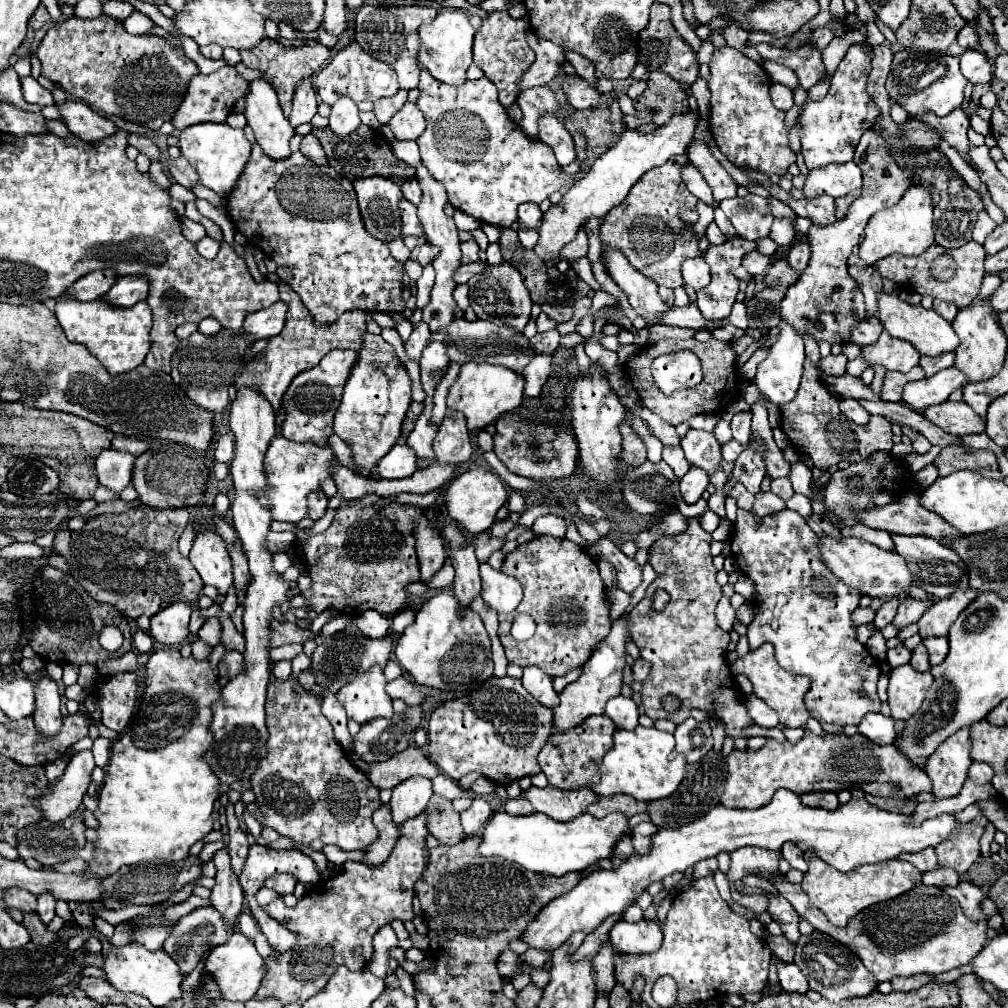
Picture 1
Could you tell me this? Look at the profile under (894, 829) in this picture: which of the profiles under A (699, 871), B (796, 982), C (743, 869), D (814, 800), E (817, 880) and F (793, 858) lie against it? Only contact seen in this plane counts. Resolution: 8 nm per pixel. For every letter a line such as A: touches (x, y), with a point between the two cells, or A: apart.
A: touches (704, 859)
B: apart
C: touches (755, 846)
D: touches (816, 806)
E: touches (852, 868)
F: touches (794, 843)

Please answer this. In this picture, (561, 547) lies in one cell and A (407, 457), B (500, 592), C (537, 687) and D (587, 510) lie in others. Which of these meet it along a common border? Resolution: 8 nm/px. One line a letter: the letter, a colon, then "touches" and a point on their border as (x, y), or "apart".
A: apart
B: touches (521, 588)
C: touches (539, 668)
D: apart

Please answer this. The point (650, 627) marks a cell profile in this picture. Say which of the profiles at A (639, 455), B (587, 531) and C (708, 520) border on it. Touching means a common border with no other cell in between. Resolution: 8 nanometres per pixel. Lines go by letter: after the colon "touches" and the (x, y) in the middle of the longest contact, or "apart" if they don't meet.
A: apart
B: apart
C: touches (702, 527)

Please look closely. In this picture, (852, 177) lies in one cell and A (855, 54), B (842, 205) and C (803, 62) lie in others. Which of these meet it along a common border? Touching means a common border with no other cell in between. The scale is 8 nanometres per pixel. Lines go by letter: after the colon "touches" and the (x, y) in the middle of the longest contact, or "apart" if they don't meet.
A: touches (830, 164)
B: touches (848, 193)
C: apart

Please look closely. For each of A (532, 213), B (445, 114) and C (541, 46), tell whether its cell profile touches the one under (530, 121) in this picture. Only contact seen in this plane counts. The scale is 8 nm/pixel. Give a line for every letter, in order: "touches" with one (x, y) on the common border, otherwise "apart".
A: apart
B: touches (526, 134)
C: touches (534, 86)

